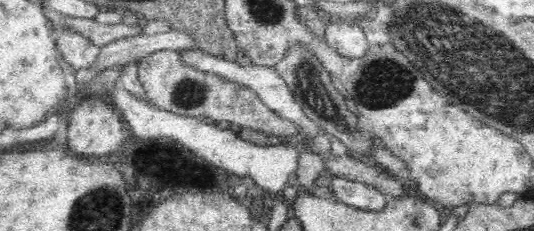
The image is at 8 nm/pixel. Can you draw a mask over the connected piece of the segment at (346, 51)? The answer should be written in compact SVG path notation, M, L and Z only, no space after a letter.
M338 20L327 26L325 37L331 48L350 60L362 58L370 48L362 28Z

